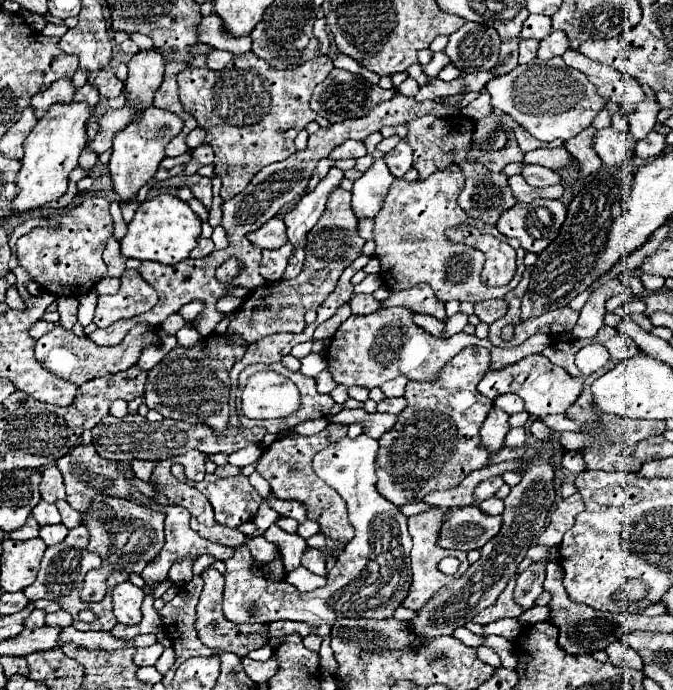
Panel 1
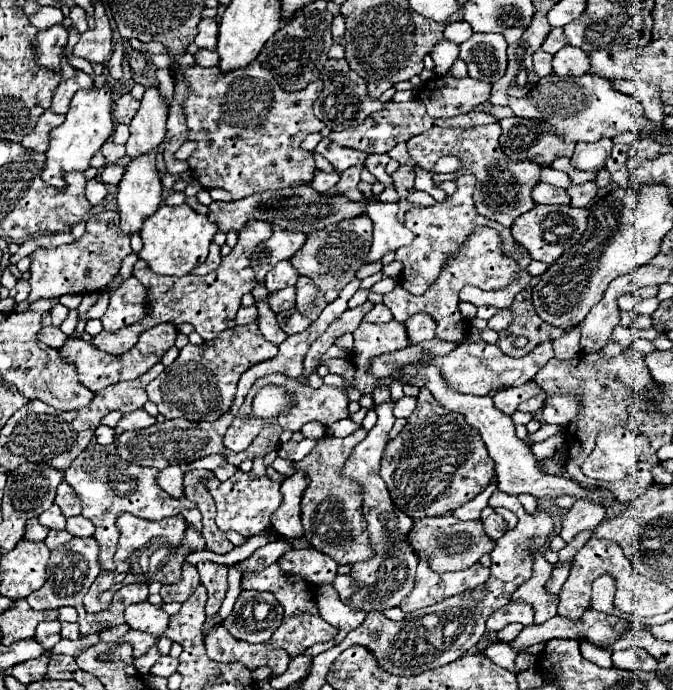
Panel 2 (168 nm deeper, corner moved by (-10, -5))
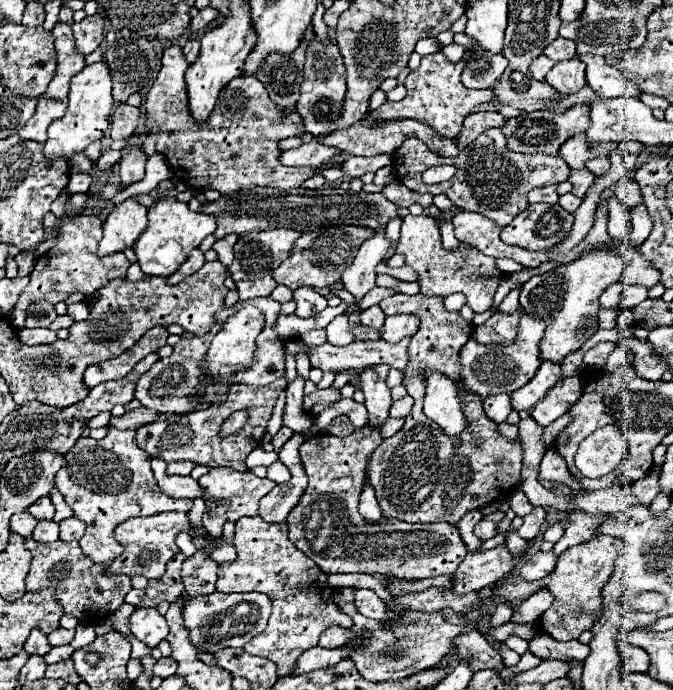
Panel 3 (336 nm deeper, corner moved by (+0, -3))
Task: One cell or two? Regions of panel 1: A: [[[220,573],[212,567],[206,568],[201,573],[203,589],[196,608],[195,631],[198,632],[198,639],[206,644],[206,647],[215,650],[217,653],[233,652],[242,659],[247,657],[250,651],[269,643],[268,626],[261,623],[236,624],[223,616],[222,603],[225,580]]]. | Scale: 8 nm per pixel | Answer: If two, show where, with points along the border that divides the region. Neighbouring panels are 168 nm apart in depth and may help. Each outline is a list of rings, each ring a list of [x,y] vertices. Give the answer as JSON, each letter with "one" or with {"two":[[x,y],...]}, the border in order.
{"A":"one"}

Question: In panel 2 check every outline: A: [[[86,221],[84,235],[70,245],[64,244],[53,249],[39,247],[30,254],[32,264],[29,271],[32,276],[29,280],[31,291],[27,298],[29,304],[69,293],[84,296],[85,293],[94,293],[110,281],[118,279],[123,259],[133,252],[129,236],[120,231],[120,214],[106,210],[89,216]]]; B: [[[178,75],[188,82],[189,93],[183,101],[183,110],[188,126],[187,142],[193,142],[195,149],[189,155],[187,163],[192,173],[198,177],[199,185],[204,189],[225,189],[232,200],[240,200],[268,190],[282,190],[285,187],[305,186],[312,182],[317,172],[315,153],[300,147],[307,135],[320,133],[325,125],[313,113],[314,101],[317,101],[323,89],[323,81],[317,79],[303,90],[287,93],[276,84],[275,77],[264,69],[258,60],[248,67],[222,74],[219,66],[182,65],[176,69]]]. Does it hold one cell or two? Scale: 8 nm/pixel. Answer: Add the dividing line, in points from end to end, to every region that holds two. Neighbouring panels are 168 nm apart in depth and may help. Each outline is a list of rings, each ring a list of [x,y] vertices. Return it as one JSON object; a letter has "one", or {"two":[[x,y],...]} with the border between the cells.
{"A":"one","B":"one"}

